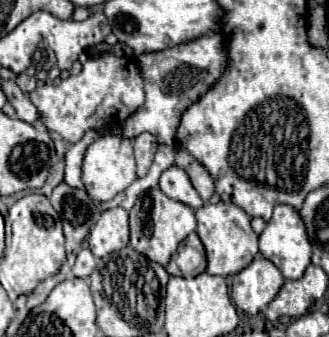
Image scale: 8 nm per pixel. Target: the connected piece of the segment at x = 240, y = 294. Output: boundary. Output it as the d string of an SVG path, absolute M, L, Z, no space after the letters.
M257 255L251 265L233 275L231 297L239 309L257 315L265 311L263 308L273 301L283 283L281 271L269 259Z

